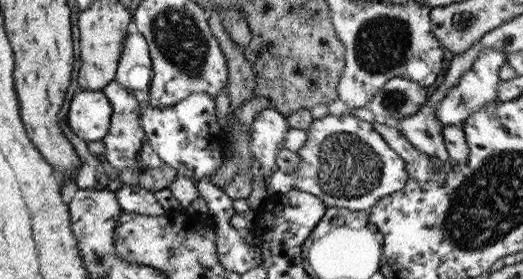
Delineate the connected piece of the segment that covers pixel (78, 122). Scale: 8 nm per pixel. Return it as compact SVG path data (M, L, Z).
M79 90L71 97L65 128L84 142L99 141L110 126L111 104L101 90Z

